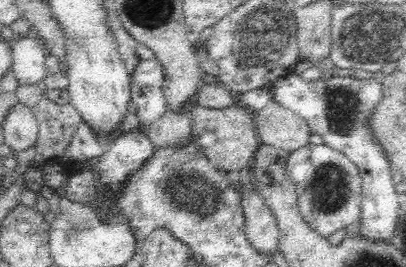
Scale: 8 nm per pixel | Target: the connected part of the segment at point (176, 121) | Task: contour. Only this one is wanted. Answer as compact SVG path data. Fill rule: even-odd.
M190 107L175 111L167 110L158 120L148 124L146 133L154 148L183 147L191 138Z

